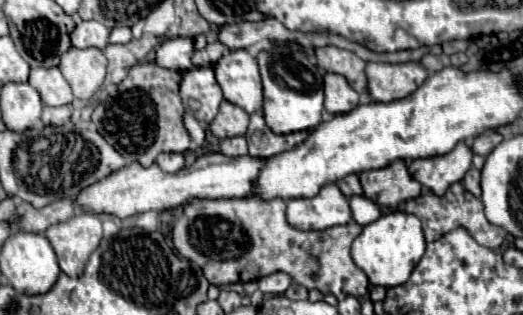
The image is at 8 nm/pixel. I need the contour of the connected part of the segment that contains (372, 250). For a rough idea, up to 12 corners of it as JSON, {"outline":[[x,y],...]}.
{"outline":[[384,213],[352,243],[370,285],[408,281],[426,249],[418,217]]}

